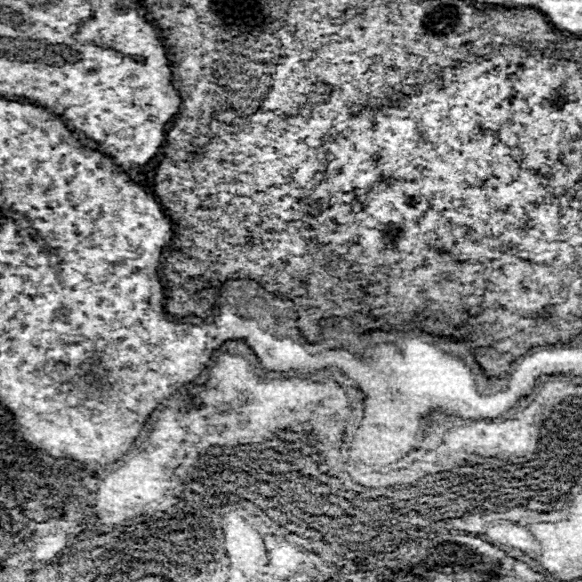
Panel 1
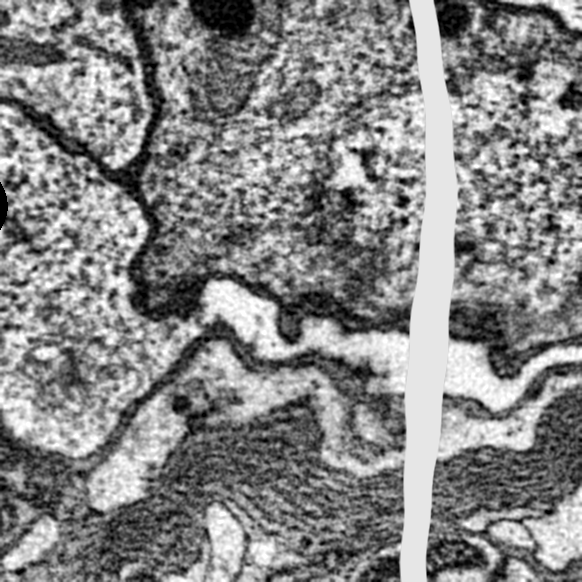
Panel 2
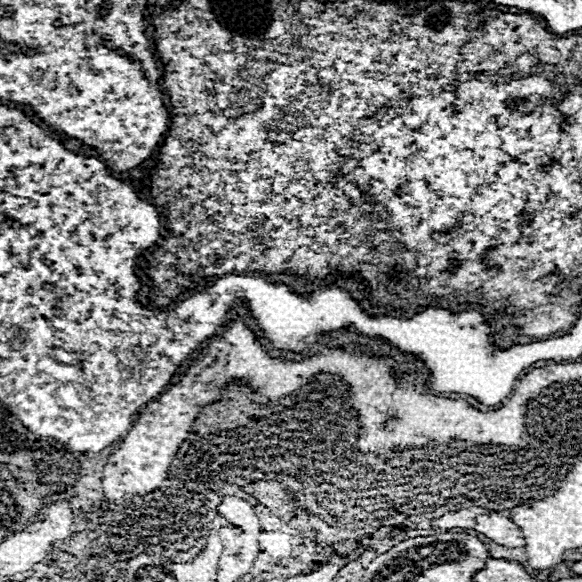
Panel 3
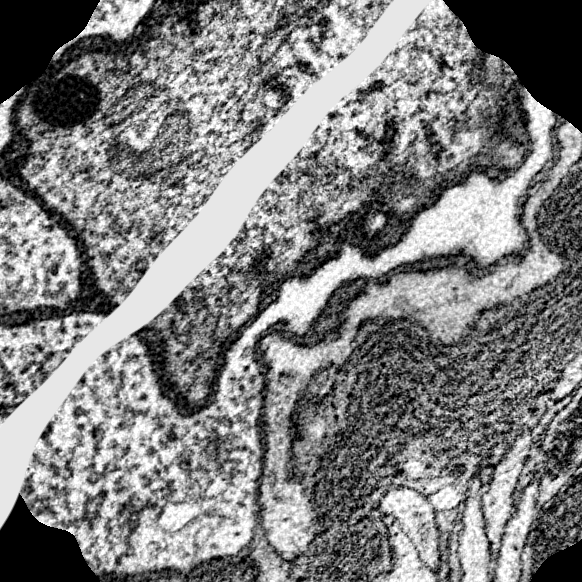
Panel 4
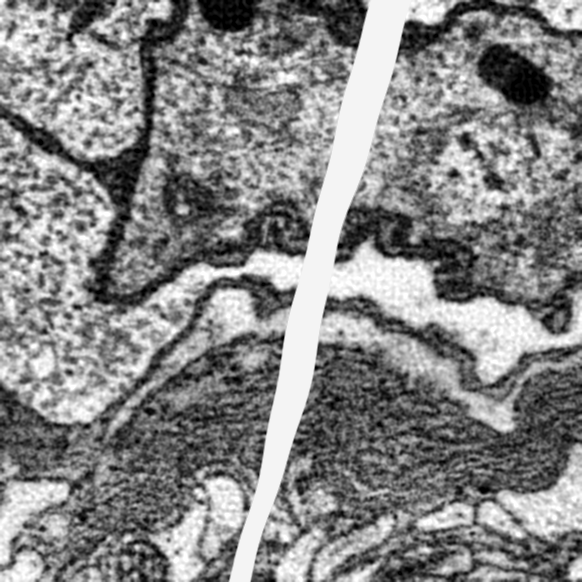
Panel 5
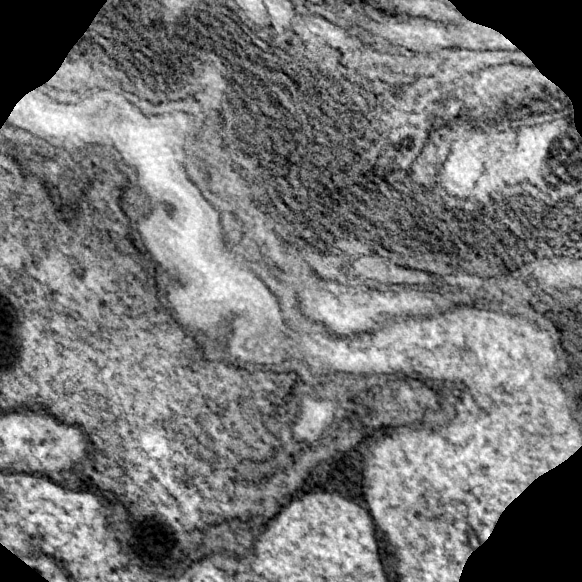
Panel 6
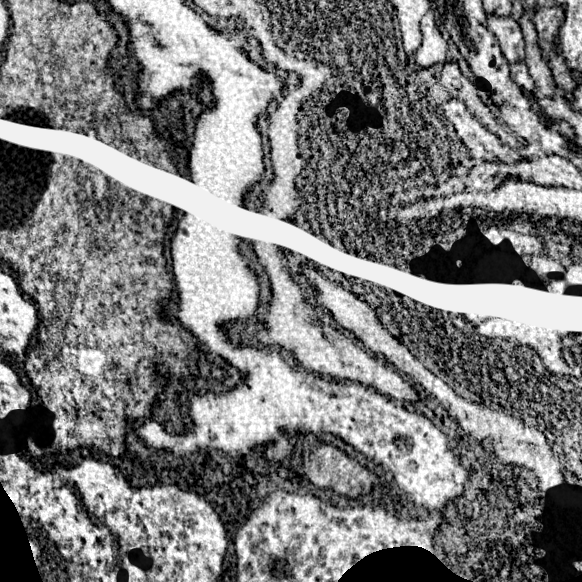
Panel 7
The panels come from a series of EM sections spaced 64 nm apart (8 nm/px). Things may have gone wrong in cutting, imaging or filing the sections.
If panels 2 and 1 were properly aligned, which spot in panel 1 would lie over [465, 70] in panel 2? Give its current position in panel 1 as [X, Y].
[454, 70]

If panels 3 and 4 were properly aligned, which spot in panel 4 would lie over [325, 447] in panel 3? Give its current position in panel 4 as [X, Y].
[426, 396]

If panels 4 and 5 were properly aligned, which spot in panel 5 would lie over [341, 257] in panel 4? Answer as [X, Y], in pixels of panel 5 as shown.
[364, 287]

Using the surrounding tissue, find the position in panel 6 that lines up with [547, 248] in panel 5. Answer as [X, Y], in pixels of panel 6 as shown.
[77, 186]

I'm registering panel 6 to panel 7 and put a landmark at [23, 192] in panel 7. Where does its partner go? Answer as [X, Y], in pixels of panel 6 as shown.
[7, 336]

